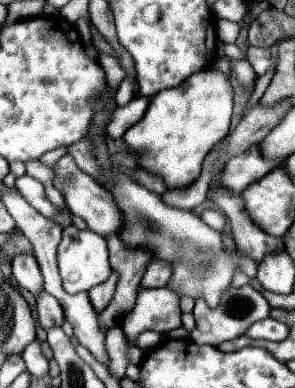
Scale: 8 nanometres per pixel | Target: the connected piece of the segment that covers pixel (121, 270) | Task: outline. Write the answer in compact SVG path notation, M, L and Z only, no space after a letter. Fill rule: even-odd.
M106 237L106 241L108 241L108 249L110 249L110 265L120 275L120 279L118 279L114 299L100 313L100 323L102 323L104 331L114 327L118 323L116 319L124 311L134 307L140 279L142 279L148 263L154 259L152 253L148 253L146 249L126 249L126 245L122 241L118 241L118 237Z

